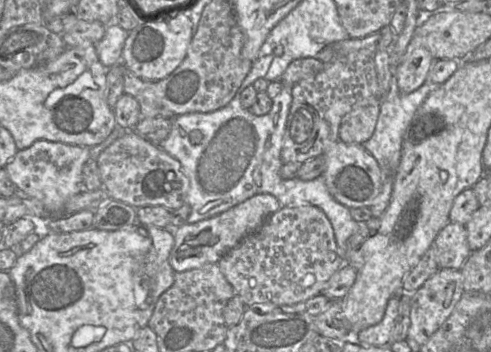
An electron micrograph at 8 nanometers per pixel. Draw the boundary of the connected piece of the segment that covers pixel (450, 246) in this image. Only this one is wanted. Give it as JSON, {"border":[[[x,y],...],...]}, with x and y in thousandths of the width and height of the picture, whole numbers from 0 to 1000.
{"border":[[[914,631],[882,688],[894,764],[939,764],[959,722],[947,639]]]}

